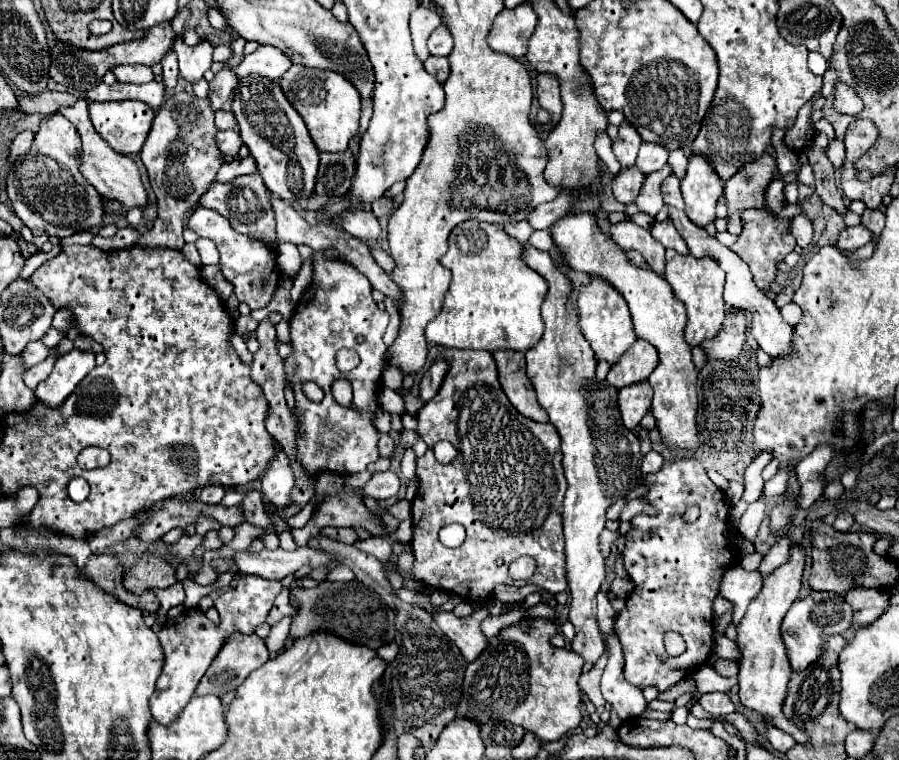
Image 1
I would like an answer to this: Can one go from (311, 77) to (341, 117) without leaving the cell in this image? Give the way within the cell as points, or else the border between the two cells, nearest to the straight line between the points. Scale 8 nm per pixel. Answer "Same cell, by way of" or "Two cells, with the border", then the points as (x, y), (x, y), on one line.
Same cell, by way of (332, 76), (343, 118)

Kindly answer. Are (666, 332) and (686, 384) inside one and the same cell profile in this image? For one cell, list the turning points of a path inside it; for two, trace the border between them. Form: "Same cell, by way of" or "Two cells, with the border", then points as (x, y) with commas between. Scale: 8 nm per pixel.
Same cell, by way of (676, 377)

